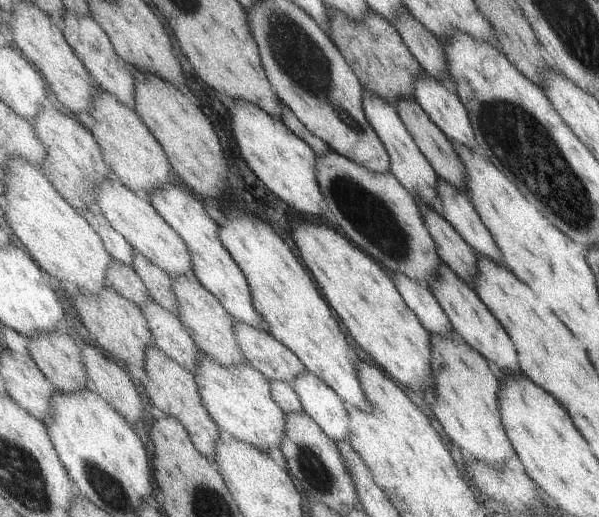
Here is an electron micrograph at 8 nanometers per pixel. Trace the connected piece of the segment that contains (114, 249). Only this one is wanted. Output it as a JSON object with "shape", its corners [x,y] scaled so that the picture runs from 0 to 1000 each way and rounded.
{"shape":[[[157,395],[149,404],[144,404],[137,416],[144,422],[154,443],[169,458],[174,480],[185,497],[219,516],[222,478],[209,458],[204,458],[184,435],[184,429],[174,420],[169,404]]]}

